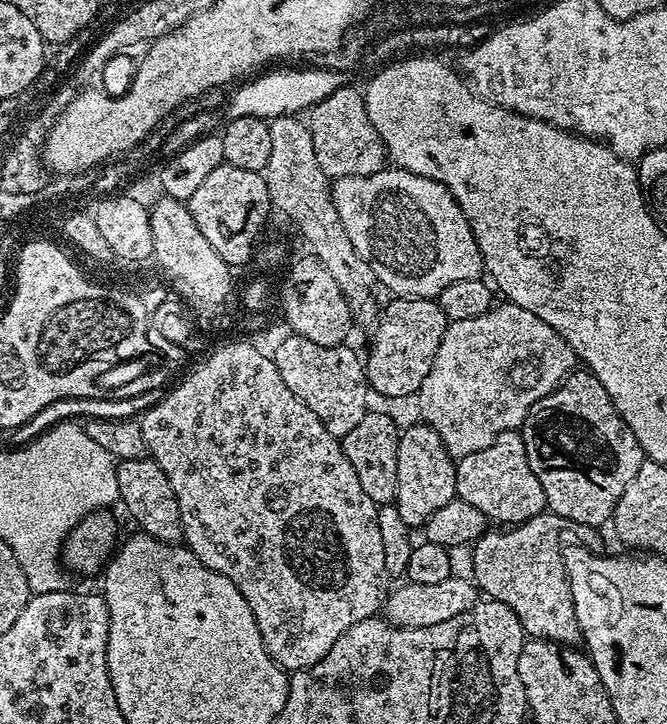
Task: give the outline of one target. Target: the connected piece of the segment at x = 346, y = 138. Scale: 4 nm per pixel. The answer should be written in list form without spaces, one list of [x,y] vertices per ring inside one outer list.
[[[354,87],[334,90],[313,105],[306,116],[308,129],[314,138],[314,154],[318,158],[318,166],[322,166],[322,170],[333,181],[378,174],[389,163],[385,142],[378,130],[374,130],[374,122],[370,122],[364,92]]]

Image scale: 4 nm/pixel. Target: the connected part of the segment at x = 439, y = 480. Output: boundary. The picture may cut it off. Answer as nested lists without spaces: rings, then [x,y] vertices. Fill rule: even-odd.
[[[415,422],[401,431],[398,442],[398,490],[396,491],[395,505],[398,514],[402,514],[402,522],[406,522],[409,529],[416,530],[424,526],[436,510],[442,509],[456,495],[456,464],[454,457],[448,453],[442,438],[428,424]]]

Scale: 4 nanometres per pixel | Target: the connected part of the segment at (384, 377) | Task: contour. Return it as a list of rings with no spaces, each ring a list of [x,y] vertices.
[[[392,298],[389,304],[383,305],[382,311],[375,321],[376,333],[372,336],[372,345],[366,352],[366,375],[369,389],[380,396],[389,396],[392,400],[400,400],[403,396],[415,397],[420,391],[422,382],[426,382],[426,374],[430,374],[430,366],[434,366],[434,358],[438,354],[438,346],[446,334],[450,323],[448,315],[440,309],[439,303],[432,298]]]

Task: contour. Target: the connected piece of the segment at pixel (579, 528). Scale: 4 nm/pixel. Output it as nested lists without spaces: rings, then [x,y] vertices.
[[[543,511],[524,524],[509,527],[507,530],[488,530],[472,544],[474,554],[474,574],[472,580],[485,597],[502,602],[518,614],[518,622],[525,633],[534,640],[552,640],[556,644],[576,646],[581,643],[578,618],[574,614],[574,602],[568,585],[568,575],[564,565],[564,550],[569,544],[579,544],[590,552],[603,553],[604,540],[591,524],[576,524],[550,511]]]

